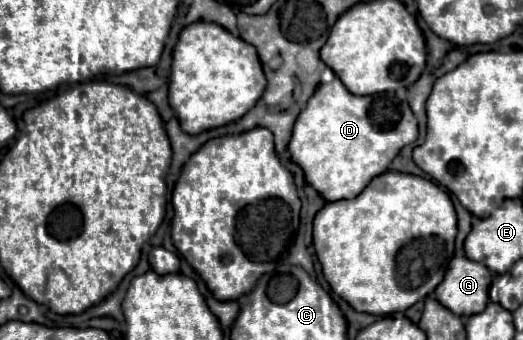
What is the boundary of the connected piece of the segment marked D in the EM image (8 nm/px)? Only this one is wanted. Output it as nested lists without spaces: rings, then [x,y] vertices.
[[[335,77],[331,83],[319,85],[315,95],[299,113],[293,127],[293,137],[289,141],[289,153],[291,159],[303,167],[307,183],[319,191],[325,201],[339,201],[357,197],[369,185],[369,181],[381,175],[397,153],[413,141],[417,141],[417,119],[407,101],[399,101],[393,95],[351,95]]]

